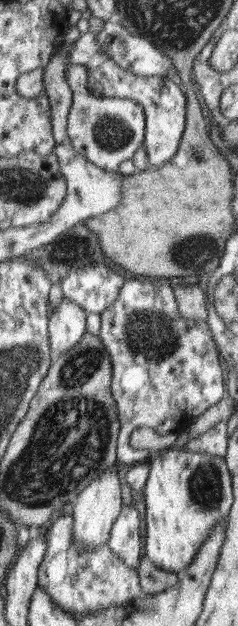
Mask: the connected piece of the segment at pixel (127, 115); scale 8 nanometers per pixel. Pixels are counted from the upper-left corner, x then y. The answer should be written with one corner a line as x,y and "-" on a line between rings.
74,65
66,70
66,83
70,85
73,92
73,101
70,112
68,113
66,132
73,147
79,153
82,153
82,156
86,157
90,164
97,165
102,169
106,169
106,171
116,171
120,163
124,162
124,160
132,159
138,151
138,148
141,148
141,145
144,143
146,128
145,110
137,101
128,99
124,100
118,106
120,110
116,110
112,114
102,114
102,110
92,110
92,104
90,104
90,110
86,110
86,106
88,106
86,102
88,102
88,94
90,94
90,87
86,87
88,75
89,72
87,72
84,66

